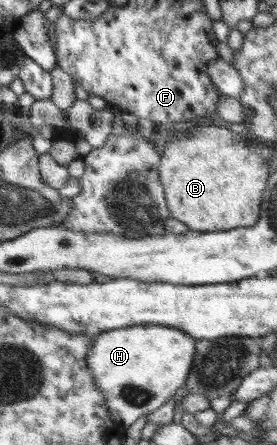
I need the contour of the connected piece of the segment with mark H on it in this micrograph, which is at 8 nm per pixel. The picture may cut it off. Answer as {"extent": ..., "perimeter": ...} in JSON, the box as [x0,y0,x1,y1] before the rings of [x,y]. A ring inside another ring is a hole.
{"extent":[86,324,196,428],"perimeter":[[[162,324],[113,328],[97,335],[86,362],[109,405],[111,418],[128,428],[141,415],[152,413],[171,399],[190,375],[196,340],[187,332]]]}

